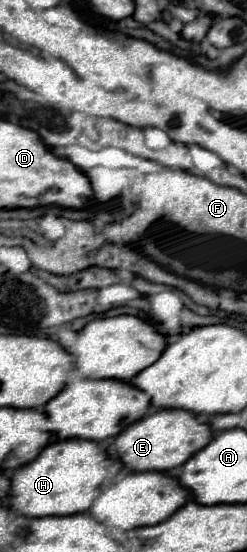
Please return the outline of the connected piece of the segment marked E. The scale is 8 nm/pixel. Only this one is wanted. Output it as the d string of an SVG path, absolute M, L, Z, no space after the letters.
M165 408L147 414L141 420L133 422L129 428L125 428L109 444L107 452L109 456L119 458L129 470L169 472L177 466L183 466L193 454L197 454L197 450L203 450L211 440L213 440L211 426L199 422L193 412L181 408Z

